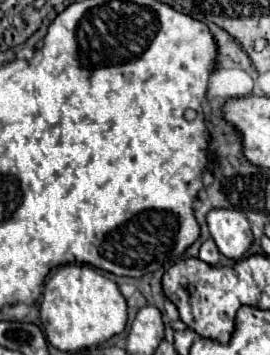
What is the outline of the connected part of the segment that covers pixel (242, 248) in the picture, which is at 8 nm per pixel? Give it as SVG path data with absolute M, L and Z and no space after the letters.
M210 210L206 216L210 234L218 250L232 260L238 260L246 254L252 244L252 232L246 216L238 210Z

